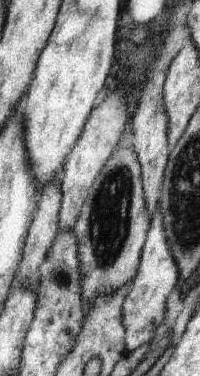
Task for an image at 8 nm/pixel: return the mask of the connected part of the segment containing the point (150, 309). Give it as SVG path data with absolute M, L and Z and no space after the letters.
M159 206L151 213L149 228L139 255L139 264L134 277L125 285L126 295L121 305L123 344L125 353L140 347L153 336L155 327L160 325L167 315L165 301L177 284L177 269L170 255L169 244L162 229L162 214Z

